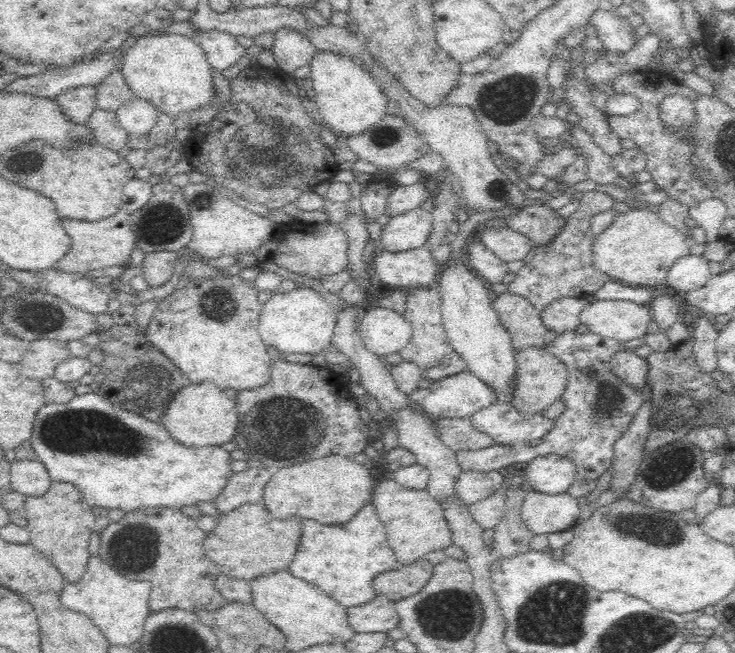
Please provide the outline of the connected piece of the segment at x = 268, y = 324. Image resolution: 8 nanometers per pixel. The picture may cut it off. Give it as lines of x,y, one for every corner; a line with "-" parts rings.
294,287
286,292
274,292
262,304
258,323
264,344
287,354
319,354
332,342
337,314
332,304
312,288

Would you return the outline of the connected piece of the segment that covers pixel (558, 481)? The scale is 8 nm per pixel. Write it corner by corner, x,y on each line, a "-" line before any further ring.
540,455
523,466
525,480
532,491
542,494
566,494
577,479
576,465
568,457

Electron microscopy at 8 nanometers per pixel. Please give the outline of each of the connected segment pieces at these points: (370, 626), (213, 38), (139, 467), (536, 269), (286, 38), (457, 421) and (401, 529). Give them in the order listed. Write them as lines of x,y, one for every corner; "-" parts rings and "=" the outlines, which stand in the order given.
380,594
362,606
346,607
345,611
349,625
361,634
385,634
399,623
394,603
=
198,31
194,41
202,48
213,70
221,72
236,66
245,56
246,50
238,40
226,32
=
94,391
76,395
67,403
46,403
36,414
30,446
54,482
72,483
79,488
83,503
91,508
150,510
150,508
182,508
196,502
212,502
226,486
233,473
230,453
220,446
189,447
176,442
160,422
146,420
133,411
115,407
106,397
=
601,191
583,193
578,210
565,218
563,229
551,240
551,243
543,247
533,247
534,257
530,262
522,265
508,285
510,293
522,295
539,312
544,312
555,300
587,296
609,281
618,281
612,280
612,276
596,268
592,256
592,243
595,236
591,231
591,220
598,213
615,211
615,202
616,200
=
292,29
274,33
271,51
278,68
287,74
294,73
300,67
310,66
317,52
301,32
=
439,418
435,420
439,439
451,451
482,450
492,446
492,437
472,426
471,418
=
384,475
376,480
372,491
372,505
380,523
385,527
388,544
402,566
414,564
419,559
424,559
428,552
443,550
453,544
452,532
444,519
444,509
430,498
426,489
408,489
400,486
389,475

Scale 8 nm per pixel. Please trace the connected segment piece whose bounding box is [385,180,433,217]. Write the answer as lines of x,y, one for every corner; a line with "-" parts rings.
419,180
412,185
400,185
392,189
387,198
385,214
389,214
389,217
404,214
416,207
422,206
422,202
428,198
433,199
433,194
426,191
426,187
427,185
424,185
422,180

